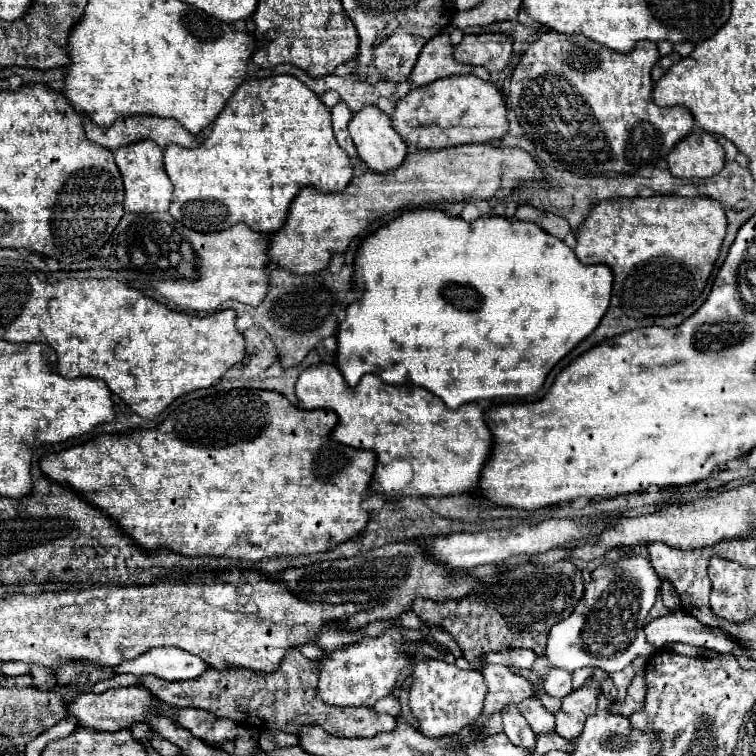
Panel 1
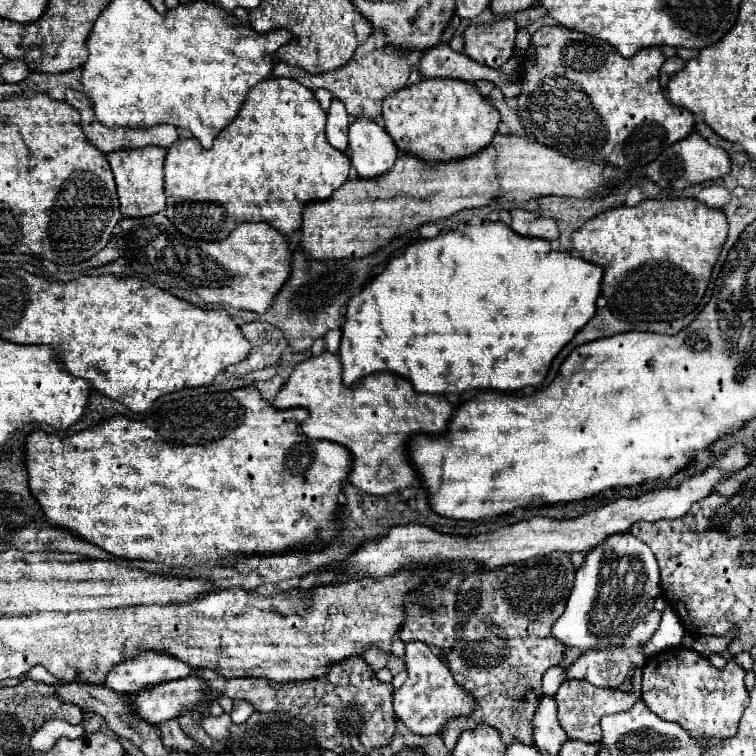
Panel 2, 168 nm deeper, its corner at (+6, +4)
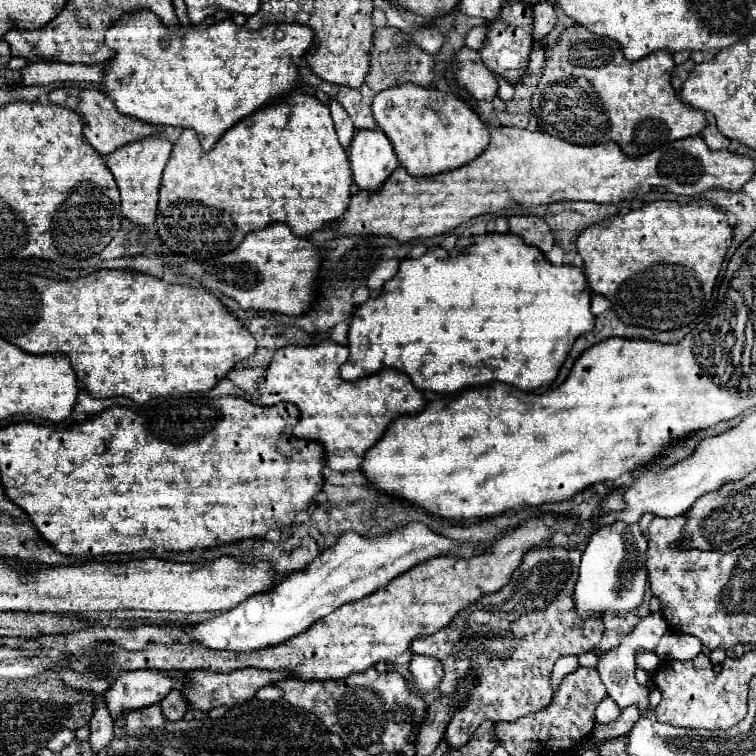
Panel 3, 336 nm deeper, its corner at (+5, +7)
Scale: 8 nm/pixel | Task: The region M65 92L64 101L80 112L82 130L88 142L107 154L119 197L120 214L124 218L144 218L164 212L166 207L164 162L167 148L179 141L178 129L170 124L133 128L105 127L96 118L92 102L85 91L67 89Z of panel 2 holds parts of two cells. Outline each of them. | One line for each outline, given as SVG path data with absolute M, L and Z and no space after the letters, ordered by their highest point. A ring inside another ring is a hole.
M67 89L65 92L66 97L64 101L80 112L82 130L84 130L84 134L88 138L88 142L90 142L91 145L94 145L94 147L100 149L102 153L110 154L122 149L136 149L149 146L170 148L173 143L179 141L178 129L174 127L174 125L170 124L133 128L105 127L105 125L102 125L102 123L100 123L100 121L96 118L92 102L90 101L88 95L85 94L85 91L82 89Z
M157 146L122 149L107 154L119 197L120 214L124 218L151 217L165 211L163 168L166 154L167 148Z

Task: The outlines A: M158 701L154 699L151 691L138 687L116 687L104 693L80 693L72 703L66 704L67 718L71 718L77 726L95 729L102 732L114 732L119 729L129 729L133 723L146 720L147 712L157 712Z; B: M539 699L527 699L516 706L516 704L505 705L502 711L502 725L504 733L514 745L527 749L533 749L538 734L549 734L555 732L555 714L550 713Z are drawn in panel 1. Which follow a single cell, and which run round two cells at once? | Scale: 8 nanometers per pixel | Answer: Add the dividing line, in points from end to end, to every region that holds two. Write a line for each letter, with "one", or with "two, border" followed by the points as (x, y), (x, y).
A: one
B: two, border (517, 706), (529, 727), (537, 735)

